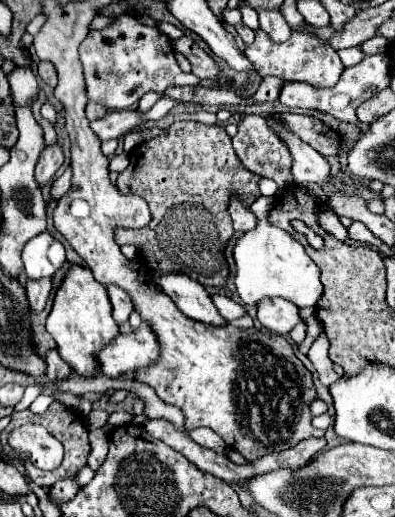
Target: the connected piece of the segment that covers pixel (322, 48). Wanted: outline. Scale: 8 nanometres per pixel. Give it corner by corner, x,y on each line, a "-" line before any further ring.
307,25
293,29
293,35
289,37
289,41
285,41
281,45
273,45
265,37
265,33
261,33
257,29
255,41
245,49
245,57
251,61
251,65
255,67
255,71
261,77
275,75
275,77
281,77
285,81
305,81
317,89
331,89
337,85
345,67
343,67
335,49
325,45
321,39
305,33
305,29
307,29

